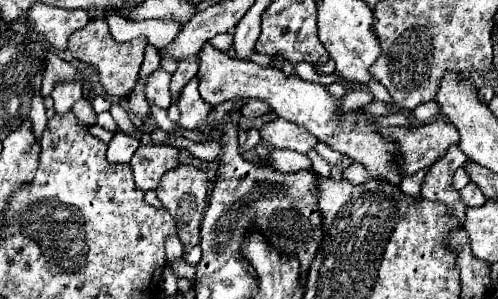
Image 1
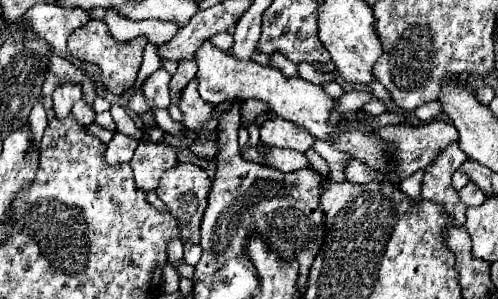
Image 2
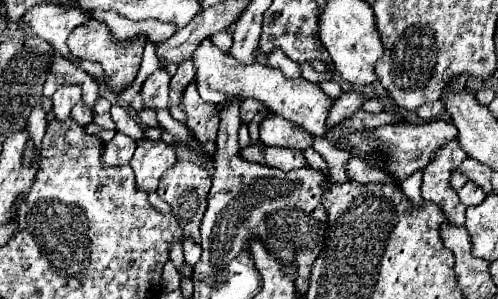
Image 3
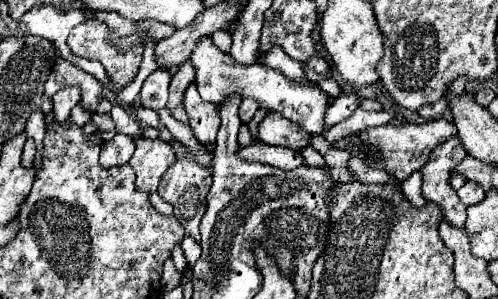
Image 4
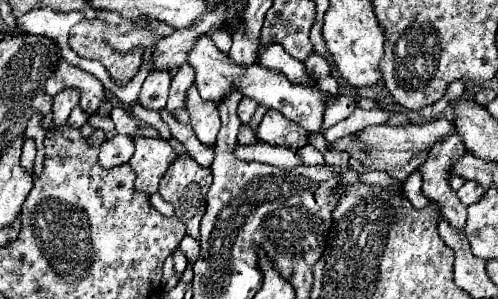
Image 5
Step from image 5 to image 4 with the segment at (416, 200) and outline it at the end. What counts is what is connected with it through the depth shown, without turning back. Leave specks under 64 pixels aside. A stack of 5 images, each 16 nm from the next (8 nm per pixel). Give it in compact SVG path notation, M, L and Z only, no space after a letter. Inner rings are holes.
M419 171L411 174L407 180L400 184L403 194L417 208L421 208L427 203L426 199L422 196L421 186L422 174Z

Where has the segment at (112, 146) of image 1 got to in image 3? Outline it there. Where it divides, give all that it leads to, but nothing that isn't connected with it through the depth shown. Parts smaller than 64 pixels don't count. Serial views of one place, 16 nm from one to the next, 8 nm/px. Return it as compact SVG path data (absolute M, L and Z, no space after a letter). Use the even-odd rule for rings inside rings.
M116 132L116 136L104 146L104 164L120 166L129 163L136 150L136 140Z

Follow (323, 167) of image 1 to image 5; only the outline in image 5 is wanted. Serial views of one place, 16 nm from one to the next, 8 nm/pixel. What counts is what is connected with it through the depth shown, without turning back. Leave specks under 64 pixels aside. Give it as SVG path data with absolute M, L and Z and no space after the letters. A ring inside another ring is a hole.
M308 144L308 148L300 148L300 158L302 158L302 164L308 164L308 166L322 166L324 164L324 156Z

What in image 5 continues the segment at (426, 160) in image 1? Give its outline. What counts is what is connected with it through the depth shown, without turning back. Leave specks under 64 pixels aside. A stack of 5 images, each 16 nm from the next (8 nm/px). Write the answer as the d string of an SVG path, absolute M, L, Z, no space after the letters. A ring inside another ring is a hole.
M444 118L430 120L430 122L424 122L424 124L406 124L406 126L384 124L384 126L370 126L362 132L358 132L358 138L356 136L346 136L346 138L334 142L332 148L348 152L350 158L358 158L364 166L368 166L372 170L384 170L394 180L404 182L416 168L420 168L426 162L432 146L438 140L450 136L452 132L456 132L454 124L444 120Z

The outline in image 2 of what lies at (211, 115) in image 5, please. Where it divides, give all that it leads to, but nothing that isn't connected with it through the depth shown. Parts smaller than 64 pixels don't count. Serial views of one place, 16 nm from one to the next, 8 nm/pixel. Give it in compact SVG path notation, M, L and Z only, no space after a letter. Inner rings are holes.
M192 80L188 84L188 88L184 88L184 92L180 96L178 108L182 110L180 124L184 128L188 128L188 130L196 130L204 140L210 138L210 134L218 128L218 122L216 120L210 122L210 116L214 112L214 106L212 104L206 104L204 100L200 100L196 80Z

